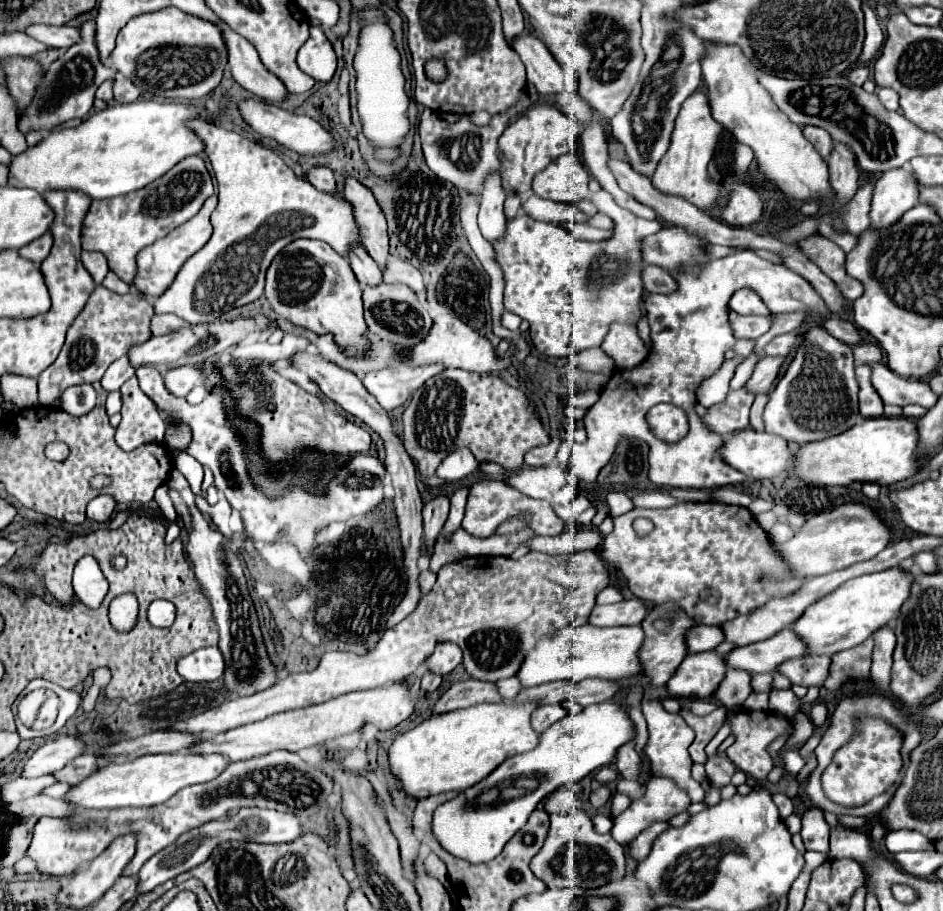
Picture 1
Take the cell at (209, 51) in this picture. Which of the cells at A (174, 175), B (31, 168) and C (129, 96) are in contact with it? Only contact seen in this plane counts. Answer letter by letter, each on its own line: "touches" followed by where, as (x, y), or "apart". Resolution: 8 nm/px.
A: apart
B: touches (172, 100)
C: touches (131, 81)

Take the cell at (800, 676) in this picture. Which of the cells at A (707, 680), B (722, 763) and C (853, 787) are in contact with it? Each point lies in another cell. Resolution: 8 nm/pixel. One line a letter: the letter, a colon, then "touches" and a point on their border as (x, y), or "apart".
A: apart
B: apart
C: apart

